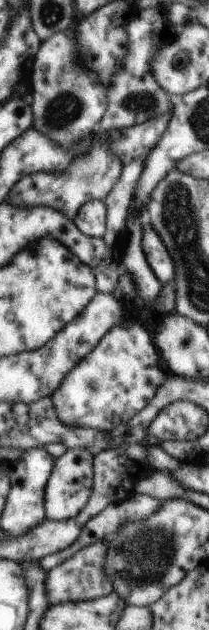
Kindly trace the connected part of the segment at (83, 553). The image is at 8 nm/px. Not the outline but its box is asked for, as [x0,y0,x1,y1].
[45,540,113,605]

